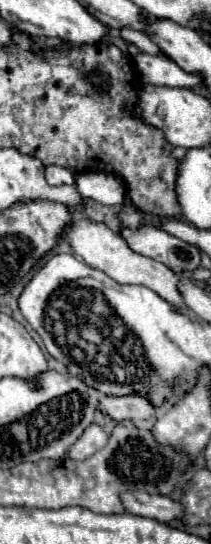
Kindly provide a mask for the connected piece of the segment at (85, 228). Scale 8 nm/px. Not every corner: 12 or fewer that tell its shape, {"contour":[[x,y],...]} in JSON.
{"contour":[[72,223],[62,239],[118,283],[144,285],[180,313],[180,275],[120,233]]}

